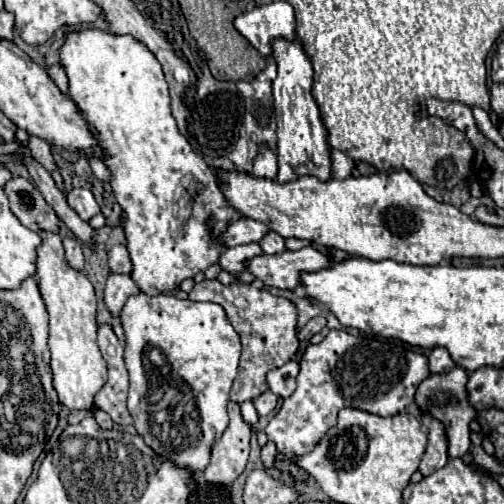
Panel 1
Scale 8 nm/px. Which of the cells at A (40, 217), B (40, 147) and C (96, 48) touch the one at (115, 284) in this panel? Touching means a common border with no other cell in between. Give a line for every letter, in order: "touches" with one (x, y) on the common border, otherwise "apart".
A: apart
B: apart
C: touches (135, 282)

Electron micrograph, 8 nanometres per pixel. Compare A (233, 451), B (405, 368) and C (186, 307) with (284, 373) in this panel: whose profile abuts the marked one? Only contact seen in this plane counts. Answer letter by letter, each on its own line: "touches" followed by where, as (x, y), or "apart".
A: apart
B: touches (295, 379)
C: apart

